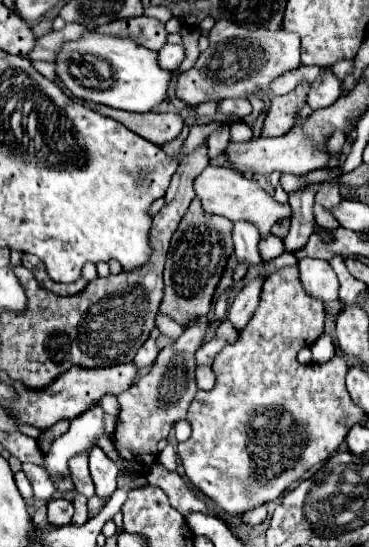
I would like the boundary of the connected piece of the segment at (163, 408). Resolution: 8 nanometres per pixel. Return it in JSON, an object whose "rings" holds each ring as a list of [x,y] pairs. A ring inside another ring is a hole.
{"rings":[[[198,322],[196,326],[186,328],[184,334],[176,342],[170,342],[168,346],[160,350],[152,370],[118,396],[120,412],[118,412],[118,422],[116,422],[112,440],[114,440],[116,454],[122,460],[130,462],[126,470],[146,476],[158,458],[156,444],[162,438],[168,438],[170,430],[174,428],[178,420],[186,418],[186,410],[198,392],[196,374],[194,374],[196,372],[194,354],[196,354],[196,348],[200,348],[204,336],[206,336],[204,322]]]}

